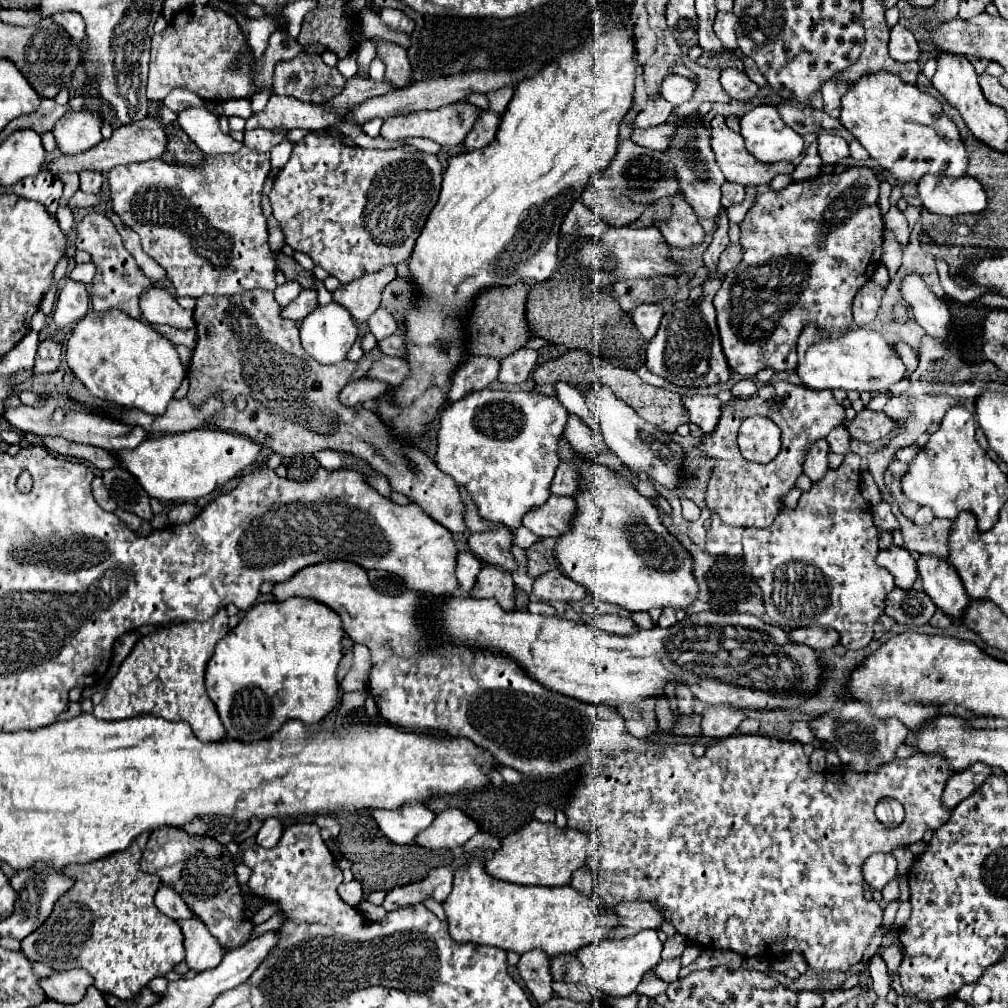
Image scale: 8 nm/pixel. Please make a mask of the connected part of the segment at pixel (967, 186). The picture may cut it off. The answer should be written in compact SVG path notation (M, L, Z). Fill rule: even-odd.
M926 175L918 183L918 197L930 213L936 215L964 215L980 213L986 207L988 195L974 177L934 177Z

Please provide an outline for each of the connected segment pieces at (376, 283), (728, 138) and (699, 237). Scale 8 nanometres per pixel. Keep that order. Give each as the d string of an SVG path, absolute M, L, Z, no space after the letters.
M386 265L384 269L364 275L352 283L346 283L332 291L336 303L346 307L350 315L358 323L366 323L366 319L380 307L382 289L396 277L396 265Z
M716 115L710 125L712 125L712 149L728 181L742 185L762 185L770 183L778 173L792 175L794 163L780 161L764 165L762 161L756 161L744 149L744 139L740 137L740 133L732 131L722 115Z
M680 193L672 197L674 213L668 221L656 221L654 225L662 231L668 245L678 249L688 249L704 241L706 231L698 223L698 217L694 215L692 207L682 199Z

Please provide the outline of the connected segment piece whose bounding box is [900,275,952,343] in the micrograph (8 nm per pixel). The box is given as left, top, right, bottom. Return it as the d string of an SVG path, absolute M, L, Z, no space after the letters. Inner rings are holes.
M908 275L900 285L904 301L912 307L912 315L916 323L936 341L944 343L950 335L952 315L948 311L948 305L938 299L930 287L918 279L918 275Z

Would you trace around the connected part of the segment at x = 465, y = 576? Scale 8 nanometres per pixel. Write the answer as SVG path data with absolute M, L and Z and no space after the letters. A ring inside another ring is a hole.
M462 551L458 553L458 591L462 595L468 595L476 583L476 577L482 569L482 563L476 555L472 555L470 551Z

